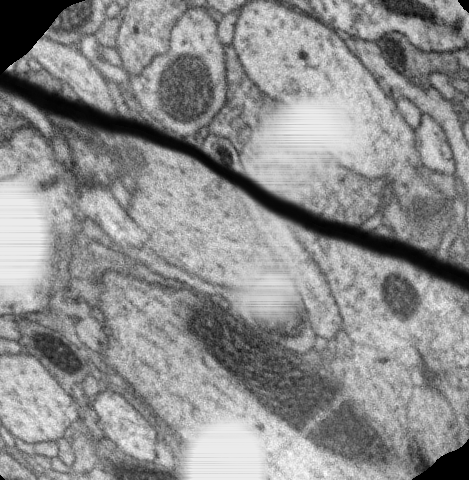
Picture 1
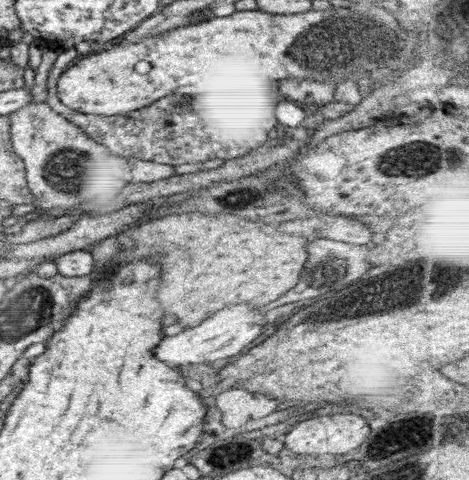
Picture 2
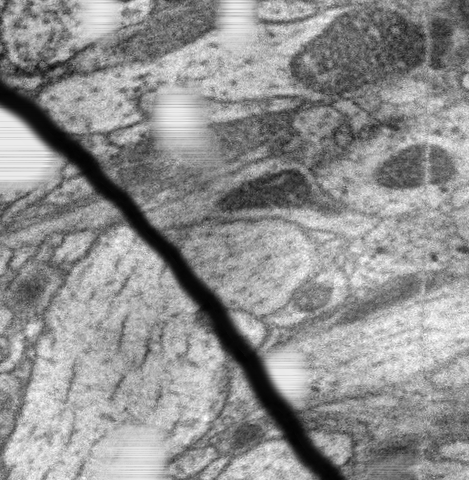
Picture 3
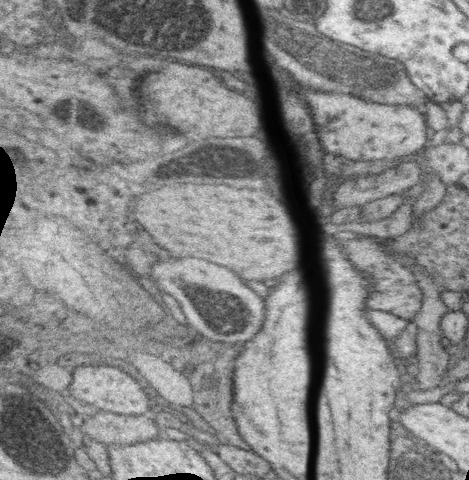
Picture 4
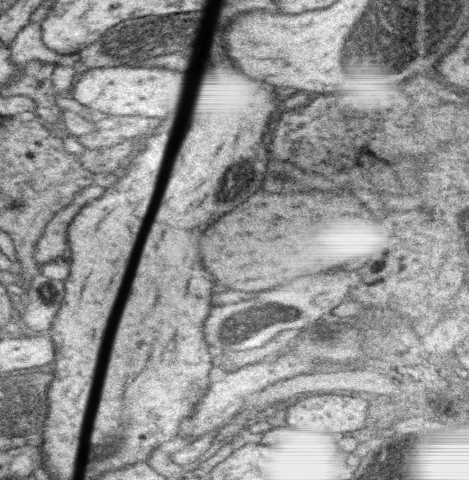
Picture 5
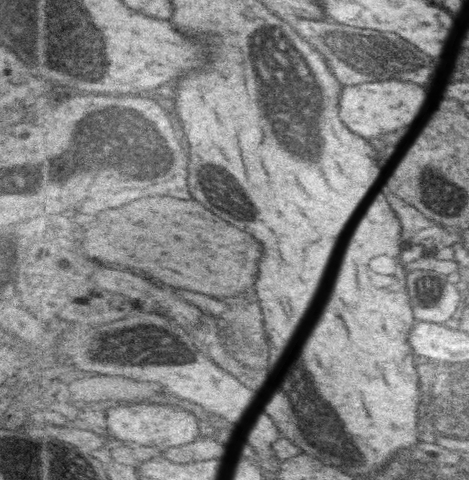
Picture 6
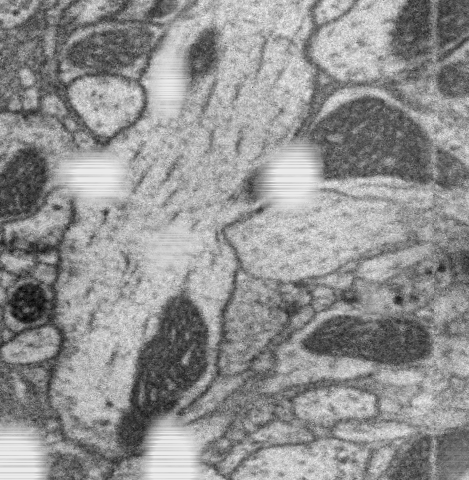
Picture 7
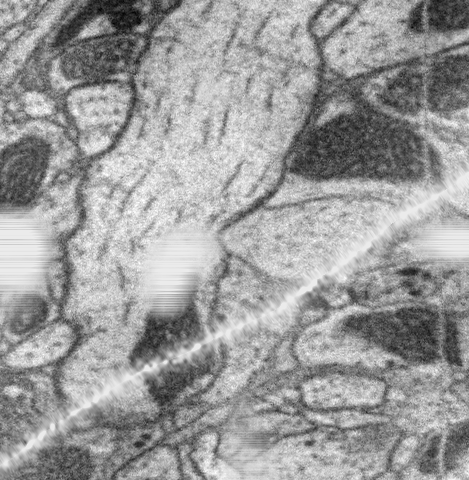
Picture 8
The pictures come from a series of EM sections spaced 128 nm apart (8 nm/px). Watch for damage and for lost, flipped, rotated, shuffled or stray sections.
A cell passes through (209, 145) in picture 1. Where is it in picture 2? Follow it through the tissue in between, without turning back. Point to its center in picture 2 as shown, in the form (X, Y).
(136, 170)

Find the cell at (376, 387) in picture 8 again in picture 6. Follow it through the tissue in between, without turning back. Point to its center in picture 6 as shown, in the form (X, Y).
(146, 425)

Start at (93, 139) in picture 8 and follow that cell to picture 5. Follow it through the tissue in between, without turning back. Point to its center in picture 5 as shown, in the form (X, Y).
(130, 92)

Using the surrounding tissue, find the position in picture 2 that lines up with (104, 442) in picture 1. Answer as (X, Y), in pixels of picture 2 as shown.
(322, 469)

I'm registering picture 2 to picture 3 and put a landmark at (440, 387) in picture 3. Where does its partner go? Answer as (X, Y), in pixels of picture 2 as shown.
(448, 371)

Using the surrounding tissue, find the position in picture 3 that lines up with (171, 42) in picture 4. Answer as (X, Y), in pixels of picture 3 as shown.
(345, 87)

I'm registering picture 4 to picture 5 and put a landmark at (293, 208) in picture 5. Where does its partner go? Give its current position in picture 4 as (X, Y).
(203, 189)

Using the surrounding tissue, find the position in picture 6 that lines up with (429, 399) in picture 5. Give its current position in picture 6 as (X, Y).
(38, 407)

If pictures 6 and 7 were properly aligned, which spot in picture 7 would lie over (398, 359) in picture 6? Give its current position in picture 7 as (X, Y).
(56, 366)

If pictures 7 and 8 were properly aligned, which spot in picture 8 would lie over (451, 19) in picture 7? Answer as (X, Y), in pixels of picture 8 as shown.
(443, 24)

